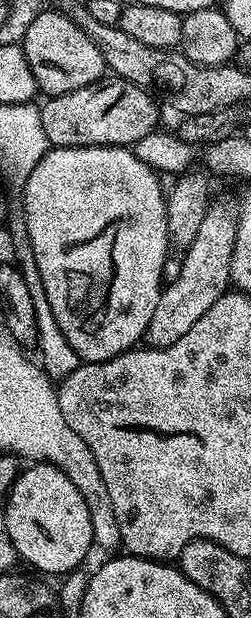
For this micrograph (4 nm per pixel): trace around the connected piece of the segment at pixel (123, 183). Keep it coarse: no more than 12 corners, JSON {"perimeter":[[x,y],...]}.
{"perimeter":[[56,147],[25,226],[82,362],[134,348],[163,288],[162,178]]}

